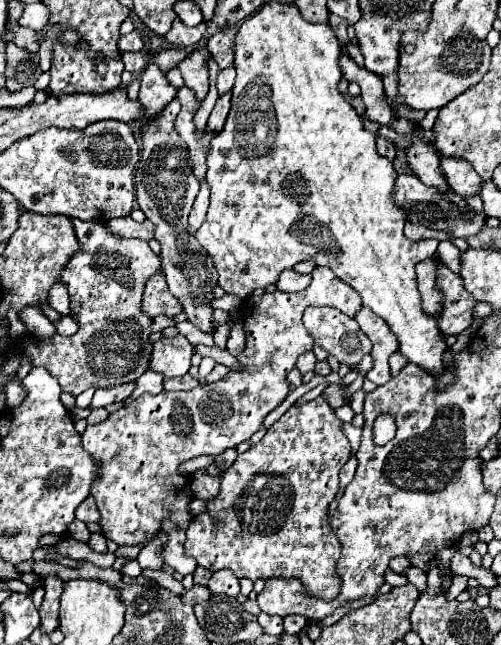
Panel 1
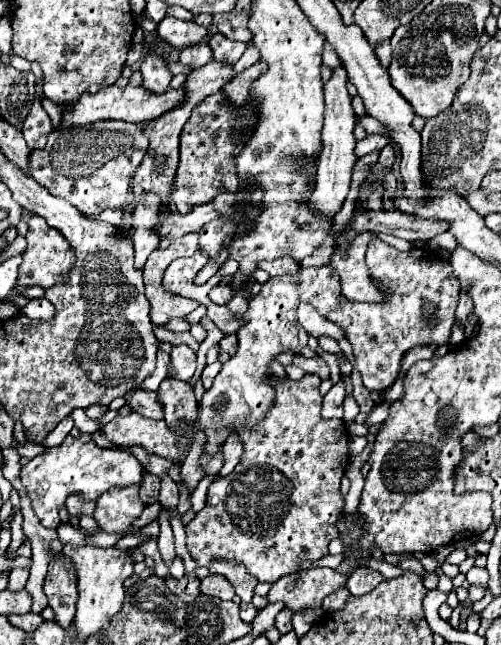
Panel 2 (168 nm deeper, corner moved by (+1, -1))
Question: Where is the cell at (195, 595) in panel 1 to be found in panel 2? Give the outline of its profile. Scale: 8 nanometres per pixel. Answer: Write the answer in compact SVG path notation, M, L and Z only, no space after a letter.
M186 574L182 580L168 576L166 584L168 584L170 592L174 592L186 604L194 602L200 596L200 580L196 578L196 574Z

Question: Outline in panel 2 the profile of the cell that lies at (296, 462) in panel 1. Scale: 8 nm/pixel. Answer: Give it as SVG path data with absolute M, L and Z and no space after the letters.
M306 374L298 382L294 382L294 380L280 382L278 378L274 378L274 388L276 388L276 402L274 402L274 408L268 412L266 420L262 420L262 424L256 424L254 428L240 430L240 436L242 436L242 442L244 442L244 454L242 454L238 466L228 476L224 476L222 480L214 480L210 484L206 506L200 512L196 512L196 516L186 526L186 536L188 536L186 546L188 546L188 552L198 566L210 568L210 564L214 560L234 562L234 564L246 566L246 570L250 574L254 574L260 582L270 582L270 584L274 584L276 580L280 580L286 574L298 572L302 562L318 562L320 558L324 558L328 554L330 540L338 538L338 530L334 528L334 520L338 520L338 516L344 512L344 498L340 494L340 480L342 480L346 466L348 466L348 432L346 432L344 422L342 420L326 420L320 414L320 410L322 410L322 396L318 392L320 378L316 374Z

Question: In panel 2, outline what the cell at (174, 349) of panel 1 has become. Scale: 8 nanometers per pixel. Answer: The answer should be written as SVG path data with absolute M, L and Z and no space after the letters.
M186 344L172 346L170 366L172 366L176 378L190 380L194 376L194 372L196 372L196 354Z

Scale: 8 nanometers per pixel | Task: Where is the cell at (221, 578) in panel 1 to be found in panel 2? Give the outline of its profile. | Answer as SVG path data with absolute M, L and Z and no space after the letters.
M210 574L200 582L200 592L208 596L218 596L222 600L232 600L234 598L234 588L232 584L220 576L220 574Z

